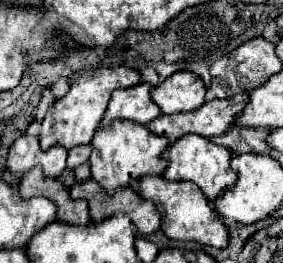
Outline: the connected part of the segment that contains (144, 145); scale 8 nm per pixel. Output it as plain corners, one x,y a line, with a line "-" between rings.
114,120
106,128
98,128
92,138
92,156
90,170
92,178
106,188
106,192
114,192
118,186
128,186
132,180
138,180
146,174
162,174
166,170
166,160
162,160
162,152
168,148
168,138
152,134
144,124
130,120

